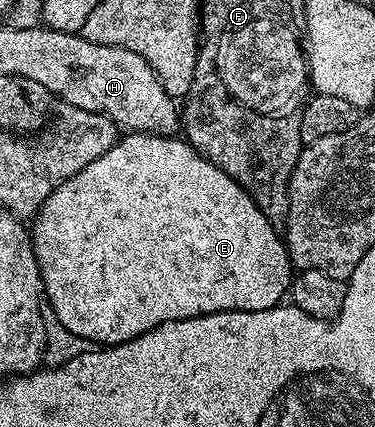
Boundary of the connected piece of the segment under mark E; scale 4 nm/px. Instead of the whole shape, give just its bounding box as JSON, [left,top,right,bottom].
[32,132,292,346]

